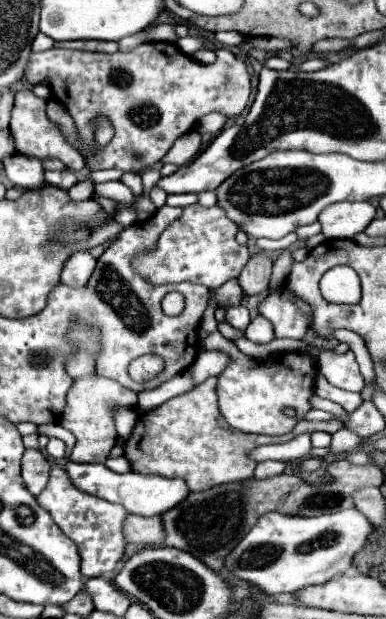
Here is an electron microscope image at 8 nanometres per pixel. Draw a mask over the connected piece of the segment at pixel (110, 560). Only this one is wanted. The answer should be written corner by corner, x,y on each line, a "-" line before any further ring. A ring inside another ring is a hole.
56,464
50,468
48,486
36,500
44,510
52,514
52,520
60,526
60,530
78,546
82,558
82,574
86,578
114,570
118,562
124,558
126,540
122,536
122,522
128,512
120,504
112,504
76,490
68,480
66,472

